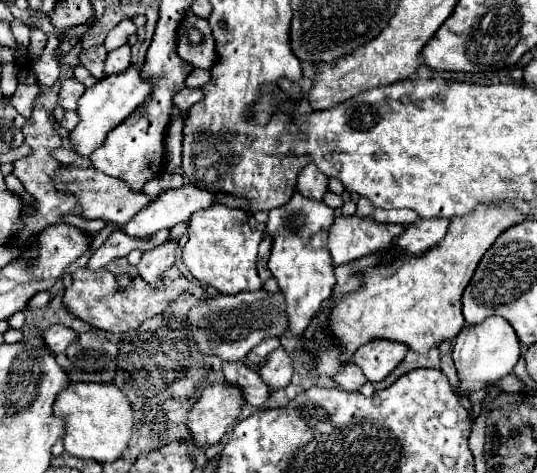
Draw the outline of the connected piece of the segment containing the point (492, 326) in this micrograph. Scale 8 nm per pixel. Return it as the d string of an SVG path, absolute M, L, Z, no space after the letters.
M500 316L486 318L480 326L464 326L460 334L456 336L454 344L454 364L460 376L460 388L474 392L480 388L488 388L506 374L510 374L520 358L520 340L516 338L516 332L508 324L508 320Z

